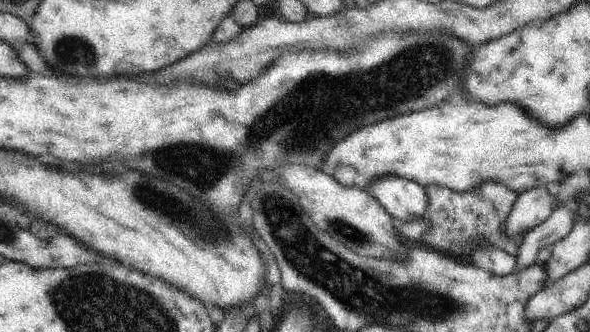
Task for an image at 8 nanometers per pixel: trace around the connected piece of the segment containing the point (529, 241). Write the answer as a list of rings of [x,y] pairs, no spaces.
[[[559,203],[555,211],[541,225],[524,235],[522,244],[518,247],[515,273],[535,264],[539,251],[547,246],[554,246],[569,235],[574,226],[569,212],[574,210],[571,204]]]

